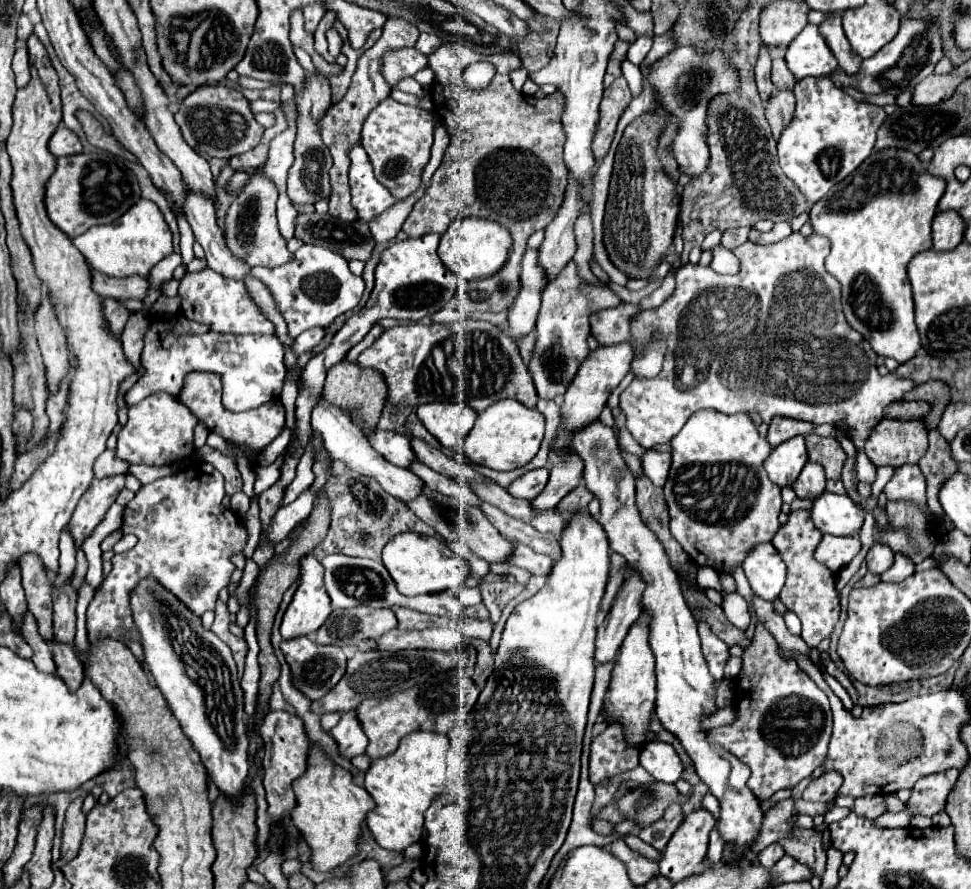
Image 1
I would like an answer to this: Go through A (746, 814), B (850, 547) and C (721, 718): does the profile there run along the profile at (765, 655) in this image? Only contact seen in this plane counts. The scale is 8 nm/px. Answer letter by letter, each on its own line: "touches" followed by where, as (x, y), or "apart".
A: touches (739, 760)
B: apart
C: touches (728, 724)

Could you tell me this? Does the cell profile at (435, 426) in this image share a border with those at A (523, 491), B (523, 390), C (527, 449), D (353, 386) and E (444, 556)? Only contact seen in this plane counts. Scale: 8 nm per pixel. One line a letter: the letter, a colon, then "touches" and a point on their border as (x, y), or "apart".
A: apart
B: touches (449, 402)
C: touches (472, 426)
D: apart
E: apart

